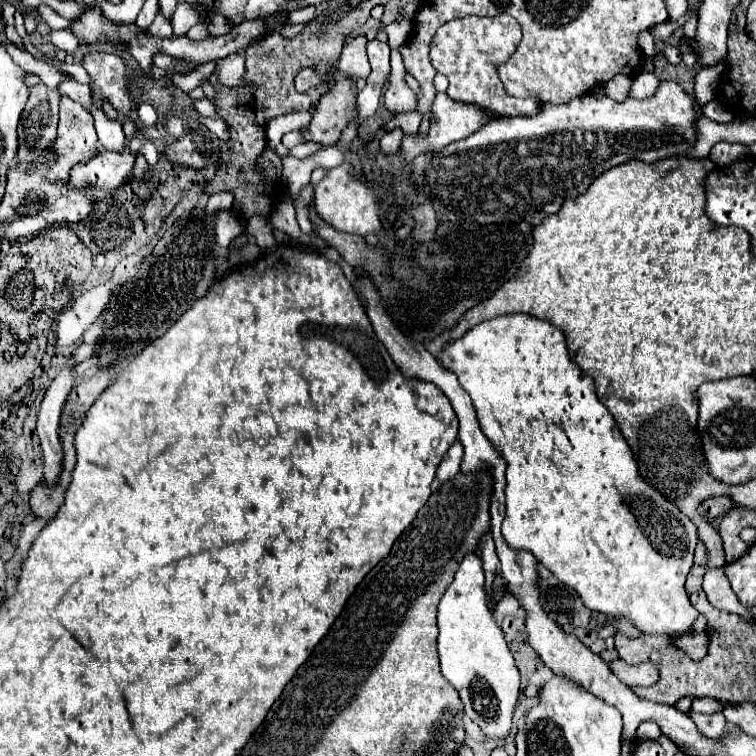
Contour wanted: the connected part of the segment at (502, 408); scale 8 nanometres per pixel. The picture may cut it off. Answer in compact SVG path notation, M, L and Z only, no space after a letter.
M523 312L497 316L493 320L473 326L459 340L447 342L447 346L443 346L443 350L439 352L439 362L457 374L461 386L467 390L467 394L471 396L471 400L475 404L481 430L485 432L485 436L491 440L493 448L501 454L501 458L507 464L507 470L505 470L505 474L507 474L507 486L505 486L507 516L503 520L503 536L505 536L507 544L513 550L531 550L531 554L547 570L551 570L565 586L575 588L577 594L581 596L583 604L591 610L599 610L599 612L607 614L609 618L623 616L625 620L633 622L645 634L671 636L675 632L689 632L693 622L699 616L699 612L693 608L693 604L685 592L685 578L691 570L693 552L695 552L695 544L697 544L697 526L673 502L669 502L659 490L655 490L639 474L639 466L633 458L631 448L627 446L625 438L621 436L617 422L613 420L609 410L601 404L601 400L595 394L595 382L589 376L585 376L581 372L581 368L571 360L563 330L553 326L547 320L541 320L541 318L523 314Z

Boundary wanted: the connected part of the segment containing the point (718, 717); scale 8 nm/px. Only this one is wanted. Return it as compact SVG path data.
M717 712L717 714L691 714L691 718L695 720L697 728L709 738L721 738L725 734L727 720L721 712Z

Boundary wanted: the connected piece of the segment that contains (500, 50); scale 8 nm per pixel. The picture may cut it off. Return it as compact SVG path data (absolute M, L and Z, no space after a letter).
M501 14L495 18L466 16L441 26L432 38L430 59L433 66L437 68L437 72L449 78L447 96L455 102L475 104L477 108L497 118L539 114L541 102L535 96L529 96L529 98L509 96L497 74L497 64L501 64L511 56L511 52L515 52L515 48L519 46L519 40L521 40L521 26L515 18L507 14Z

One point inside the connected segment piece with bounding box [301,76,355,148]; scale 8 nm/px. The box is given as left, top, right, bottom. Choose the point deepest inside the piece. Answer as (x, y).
(336, 109)

